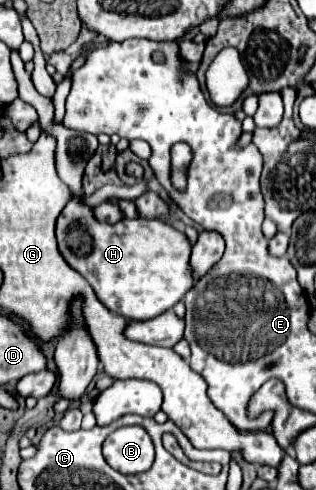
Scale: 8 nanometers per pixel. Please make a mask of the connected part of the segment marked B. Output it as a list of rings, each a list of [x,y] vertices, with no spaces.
[[[122,426],[102,446],[106,462],[122,474],[140,474],[154,464],[154,444],[142,426]]]

